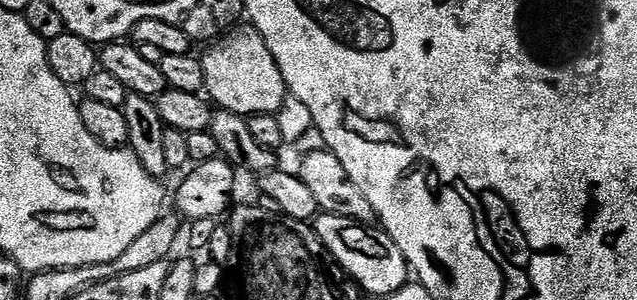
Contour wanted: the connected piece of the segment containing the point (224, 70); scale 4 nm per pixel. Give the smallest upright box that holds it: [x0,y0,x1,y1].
[200,23,288,115]

